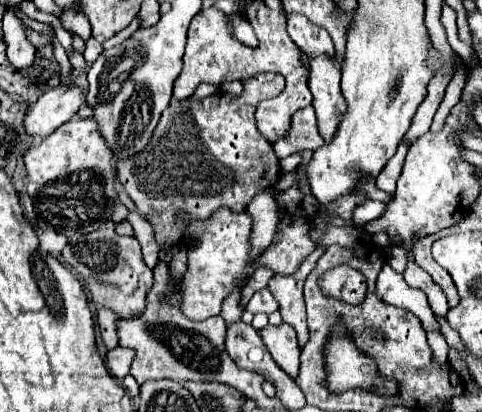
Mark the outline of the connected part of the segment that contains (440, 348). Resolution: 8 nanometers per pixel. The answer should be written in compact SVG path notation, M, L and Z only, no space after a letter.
M432 331L427 333L427 340L433 351L434 366L444 366L448 360L448 344L440 333Z

